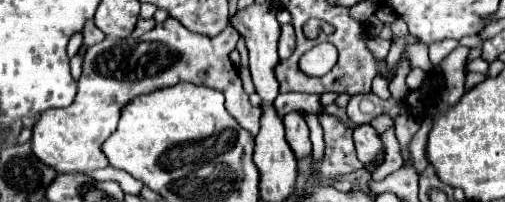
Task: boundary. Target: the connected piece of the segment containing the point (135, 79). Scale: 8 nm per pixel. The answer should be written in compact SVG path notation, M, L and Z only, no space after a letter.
M168 17L166 21L156 23L156 27L152 31L148 31L146 35L142 35L138 39L134 39L134 37L108 39L106 37L104 41L88 47L86 55L84 55L82 75L78 79L78 93L76 93L74 103L70 107L48 109L40 115L40 119L32 127L32 153L44 165L56 169L58 173L88 173L94 169L102 169L108 165L108 161L104 159L104 153L100 151L100 147L112 135L112 131L116 131L116 125L120 119L120 107L124 107L124 103L128 103L136 95L150 93L160 87L170 87L180 81L190 81L196 85L206 85L206 87L222 91L226 95L226 109L230 111L230 115L240 123L240 127L244 127L246 131L256 135L260 129L262 111L260 111L260 107L254 107L248 101L248 95L242 89L238 71L230 63L230 53L236 49L238 37L240 35L232 27L232 23L228 23L226 29L222 33L218 33L216 37L208 37L208 35L188 31L186 27L182 27L182 23L178 19Z

